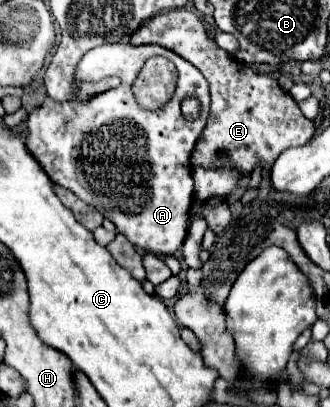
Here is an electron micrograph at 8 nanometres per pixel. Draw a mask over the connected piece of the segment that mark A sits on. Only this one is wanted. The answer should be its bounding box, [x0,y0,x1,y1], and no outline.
[25,44,209,256]

